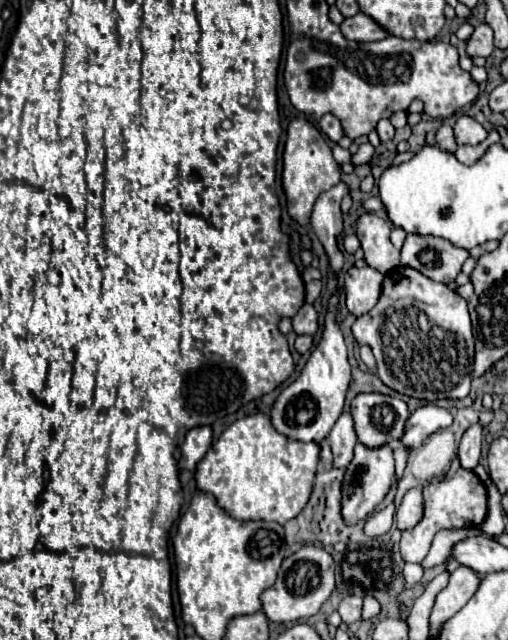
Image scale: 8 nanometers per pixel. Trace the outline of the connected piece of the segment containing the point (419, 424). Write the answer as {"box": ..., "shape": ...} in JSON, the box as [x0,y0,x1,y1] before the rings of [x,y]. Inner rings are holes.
{"box":[401,405,453,449],"shape":[[[423,405],[405,423],[405,433],[401,437],[401,443],[407,449],[417,449],[431,433],[439,431],[441,427],[449,427],[451,423],[453,417],[447,409],[441,409],[437,405]]]}

